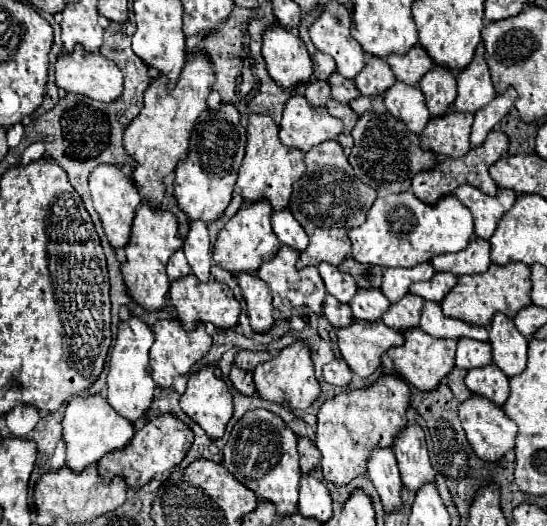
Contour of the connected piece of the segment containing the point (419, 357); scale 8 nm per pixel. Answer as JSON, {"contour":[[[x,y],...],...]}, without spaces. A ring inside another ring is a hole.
{"contour":[[[410,328],[410,332],[404,334],[404,344],[390,348],[386,354],[392,358],[396,372],[414,384],[418,390],[434,390],[442,378],[454,368],[454,352],[456,352],[456,340],[438,340],[420,328]]]}

